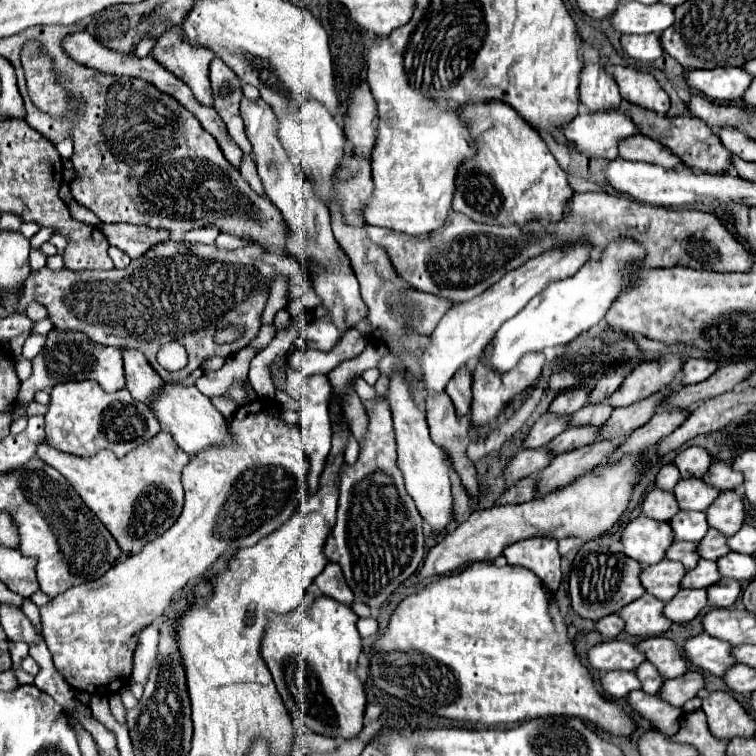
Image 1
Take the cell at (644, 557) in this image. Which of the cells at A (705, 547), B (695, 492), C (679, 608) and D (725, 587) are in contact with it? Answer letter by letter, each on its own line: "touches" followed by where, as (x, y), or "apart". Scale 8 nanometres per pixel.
A: apart
B: apart
C: apart
D: apart

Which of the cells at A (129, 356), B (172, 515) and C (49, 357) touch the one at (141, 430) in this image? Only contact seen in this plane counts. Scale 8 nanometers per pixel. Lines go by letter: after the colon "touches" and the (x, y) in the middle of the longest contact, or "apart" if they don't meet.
A: touches (134, 397)
B: touches (102, 449)
C: touches (88, 379)

